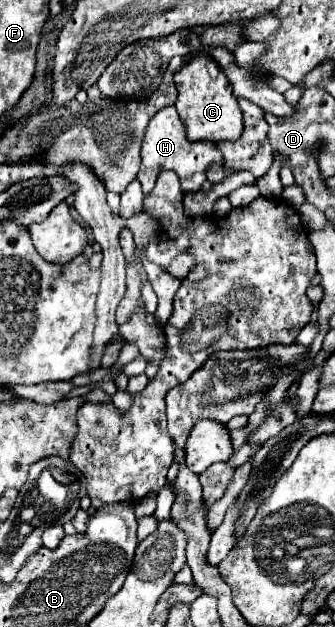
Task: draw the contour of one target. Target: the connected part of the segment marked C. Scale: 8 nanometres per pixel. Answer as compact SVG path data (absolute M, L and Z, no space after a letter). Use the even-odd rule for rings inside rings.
M195 55L191 63L183 63L183 67L175 73L175 85L179 91L177 111L187 127L189 141L235 141L243 131L243 115L233 95L233 87L225 77L223 69L211 55Z

